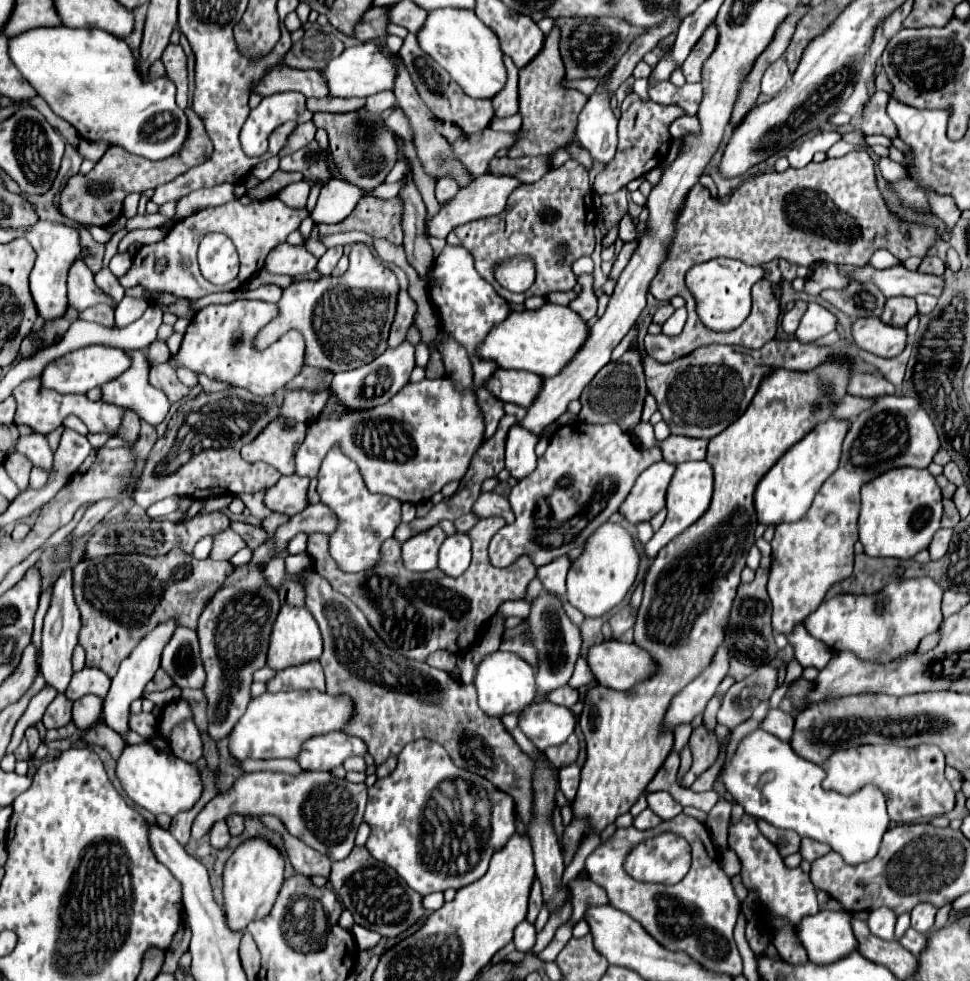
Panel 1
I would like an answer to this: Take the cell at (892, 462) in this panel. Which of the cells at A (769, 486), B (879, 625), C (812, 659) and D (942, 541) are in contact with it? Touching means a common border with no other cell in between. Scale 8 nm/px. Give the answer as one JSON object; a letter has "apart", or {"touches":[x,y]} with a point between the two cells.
{"A":{"touches":[822,484]},"B":{"touches":[814,610]},"C":{"touches":[793,628]},"D":"apart"}

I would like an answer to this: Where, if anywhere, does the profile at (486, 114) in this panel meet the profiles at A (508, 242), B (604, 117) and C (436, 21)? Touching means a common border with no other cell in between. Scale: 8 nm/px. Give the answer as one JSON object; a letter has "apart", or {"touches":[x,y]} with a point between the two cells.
{"A":"apart","B":"apart","C":{"touches":[447,72]}}

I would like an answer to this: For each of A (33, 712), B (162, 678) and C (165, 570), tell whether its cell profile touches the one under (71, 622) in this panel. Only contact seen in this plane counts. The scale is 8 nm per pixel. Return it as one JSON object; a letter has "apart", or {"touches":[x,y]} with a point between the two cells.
{"A":{"touches":[52,687]},"B":"apart","C":{"touches":[76,605]}}

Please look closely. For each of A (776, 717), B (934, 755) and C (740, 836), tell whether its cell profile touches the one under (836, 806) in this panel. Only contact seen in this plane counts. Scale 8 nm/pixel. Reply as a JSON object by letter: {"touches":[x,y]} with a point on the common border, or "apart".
{"A":{"touches":[773,735]},"B":{"touches":[855,790]},"C":{"touches":[752,816]}}

